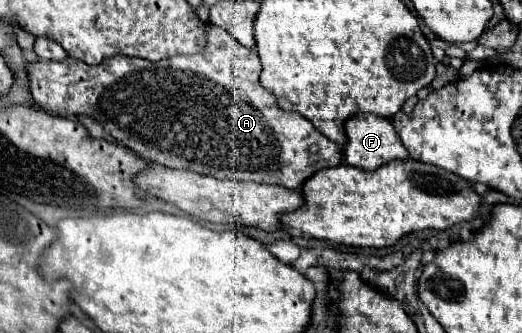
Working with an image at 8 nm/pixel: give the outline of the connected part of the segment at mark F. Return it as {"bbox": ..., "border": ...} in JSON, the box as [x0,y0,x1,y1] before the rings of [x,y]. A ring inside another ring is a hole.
{"bbox":[343,113,407,171],"border":[[[357,113],[355,117],[349,117],[345,121],[345,133],[347,133],[347,145],[343,147],[343,159],[353,167],[359,167],[363,171],[375,171],[377,167],[381,167],[391,159],[407,159],[407,149],[399,141],[391,121],[385,117]]]}

